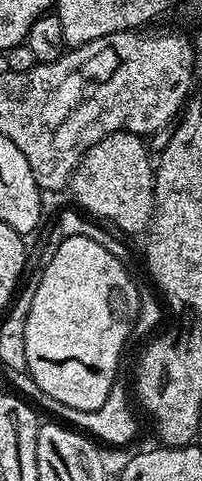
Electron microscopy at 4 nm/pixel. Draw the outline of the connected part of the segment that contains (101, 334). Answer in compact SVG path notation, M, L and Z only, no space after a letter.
M74 236L64 238L60 242L59 249L53 255L48 266L42 271L40 286L36 286L36 294L32 297L32 310L28 310L28 323L24 326L24 354L26 355L25 371L29 372L30 377L44 390L48 398L56 398L56 402L64 402L64 406L72 406L76 410L100 410L108 398L109 391L119 379L118 363L122 360L122 351L126 348L126 339L132 335L132 329L135 327L135 316L138 315L140 295L138 288L134 285L134 280L130 277L130 272L126 269L127 265L123 261L117 260L99 243L91 238L84 236Z

